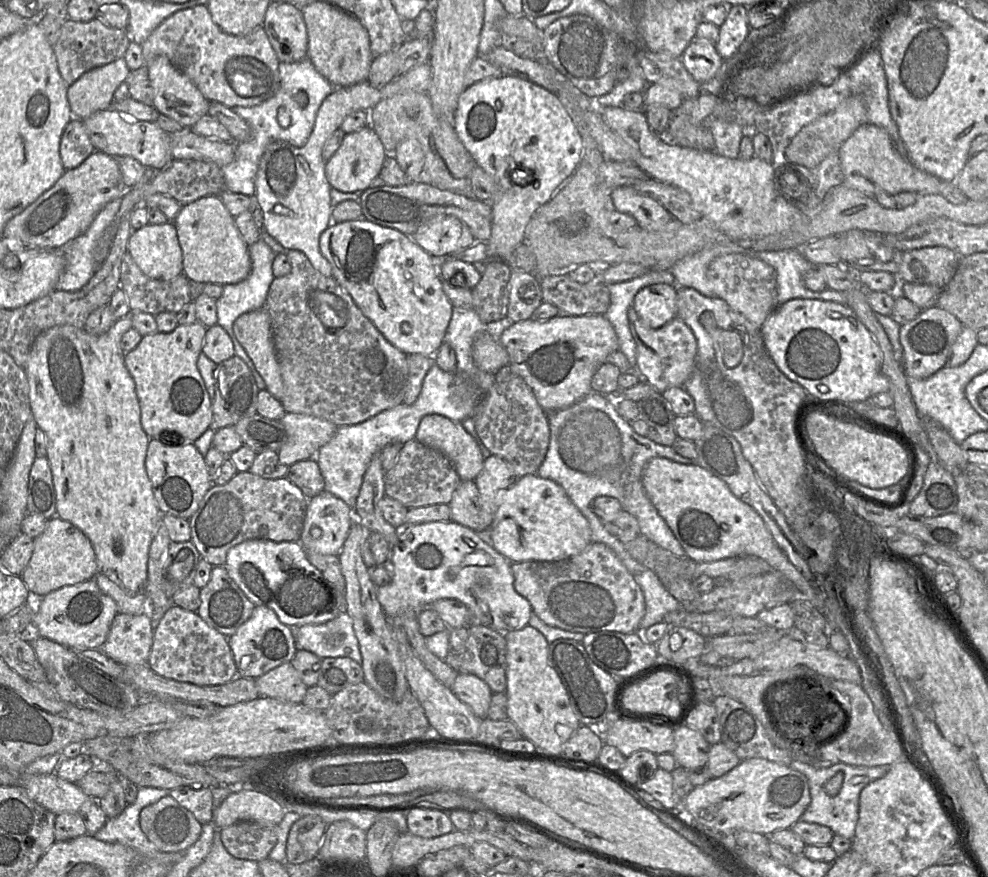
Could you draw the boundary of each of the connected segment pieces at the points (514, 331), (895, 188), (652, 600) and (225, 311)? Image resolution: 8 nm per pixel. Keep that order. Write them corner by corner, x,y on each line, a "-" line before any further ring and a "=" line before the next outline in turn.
559,315
549,320
527,319
514,322
501,334
499,342
507,350
511,371
524,379
548,415
567,408
588,395
592,391
591,379
597,369
607,362
611,353
619,349
616,332
603,315
=
869,123
861,125
842,144
838,153
844,184
873,198
878,193
915,192
938,194
956,205
964,204
969,200
954,181
942,180
914,166
907,156
901,155
895,149
889,134
876,125
=
633,557
620,559
629,573
640,586
645,598
645,614
636,632
643,631
655,623
662,622
667,613
681,606
663,586
658,576
647,566
=
259,239
253,245
249,246
249,255
251,259
251,271
247,278
236,284
222,285
222,295
216,300
216,324
220,325
228,333
233,342
234,355
241,358
247,364
254,376
258,389
264,390
266,389
265,382
257,371
254,363
237,340
233,331
233,324
234,321
242,314
264,307
269,288
275,278
272,272
272,263
276,254
262,239

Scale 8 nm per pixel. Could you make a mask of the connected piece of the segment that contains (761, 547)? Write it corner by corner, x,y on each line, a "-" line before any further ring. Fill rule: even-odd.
655,457
648,461
643,470
642,483
646,495
669,525
689,559
712,562
739,556
759,557
792,581
799,591
798,597
808,599
822,613
822,599
811,583
776,544
762,517
737,498
724,481
697,464
685,465

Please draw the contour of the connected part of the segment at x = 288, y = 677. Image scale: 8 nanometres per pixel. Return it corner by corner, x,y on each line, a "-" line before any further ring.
291,662
284,663
255,679
260,697
302,703
308,687

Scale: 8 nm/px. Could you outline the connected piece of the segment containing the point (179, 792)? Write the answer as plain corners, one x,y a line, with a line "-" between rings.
177,787
170,790
169,796
189,810
201,825
212,821
213,797
211,788

